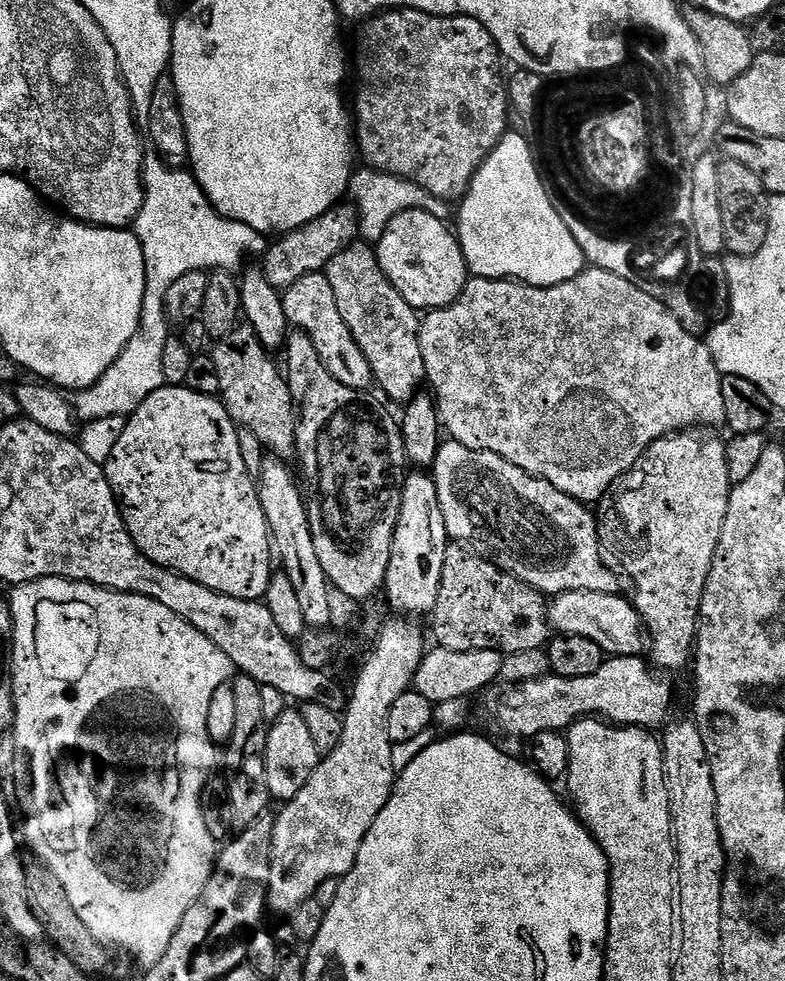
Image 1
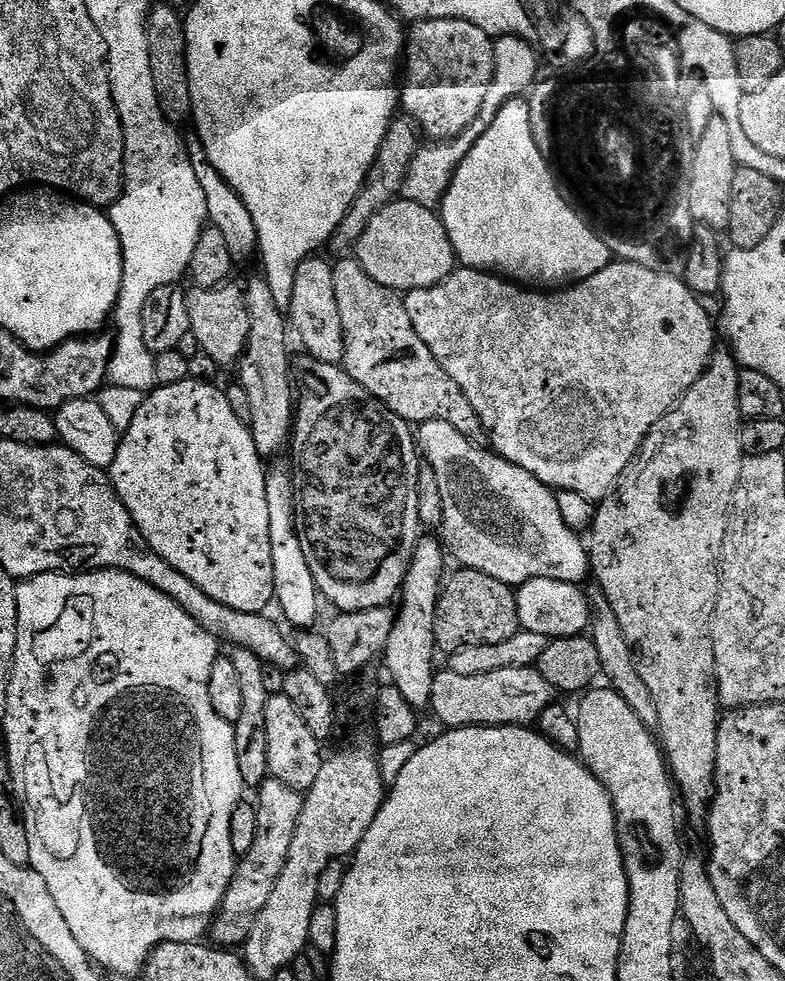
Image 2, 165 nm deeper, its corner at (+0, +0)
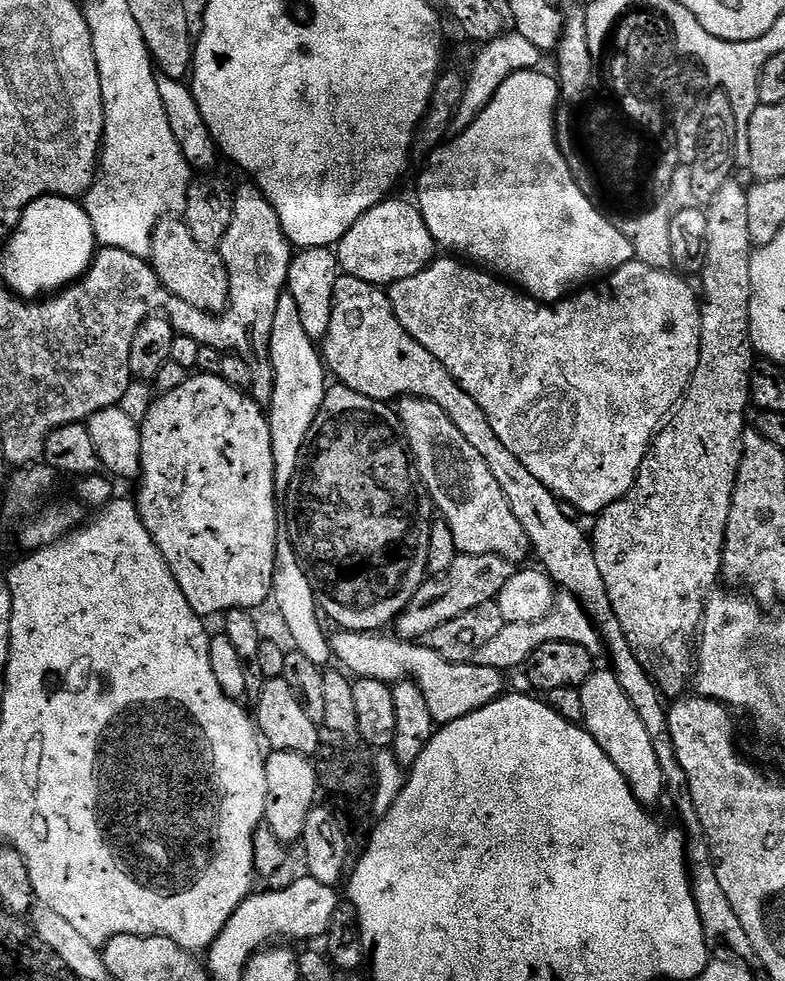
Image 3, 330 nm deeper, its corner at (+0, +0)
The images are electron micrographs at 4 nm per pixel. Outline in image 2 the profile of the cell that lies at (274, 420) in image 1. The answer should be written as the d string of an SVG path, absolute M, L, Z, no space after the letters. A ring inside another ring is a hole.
M229 282L218 288L193 287L191 291L187 293L190 326L194 338L198 338L200 351L210 354L221 370L228 370L231 364L232 367L239 365L250 338L250 314L245 289L241 285L239 288L236 282Z

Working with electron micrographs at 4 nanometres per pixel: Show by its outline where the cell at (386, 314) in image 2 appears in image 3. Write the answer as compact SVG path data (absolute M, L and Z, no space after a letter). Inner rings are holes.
M341 274L336 277L330 330L322 341L322 355L327 371L333 377L336 375L335 379L339 383L366 398L396 402L401 398L416 396L419 400L433 400L435 404L442 406L446 418L450 418L450 422L454 422L454 426L458 426L458 430L466 434L466 442L470 442L470 446L474 446L474 450L482 454L482 462L490 466L494 482L502 486L502 494L506 494L506 502L510 502L514 518L522 522L522 530L526 530L531 551L540 559L539 567L547 572L554 585L575 596L577 602L584 607L584 613L600 631L603 647L606 652L608 648L608 656L612 659L610 670L618 678L626 698L630 698L638 718L642 718L642 726L646 726L650 742L654 742L654 754L658 754L658 766L662 766L667 799L676 803L676 812L681 820L679 823L686 833L692 893L698 908L698 918L702 920L704 939L713 945L725 944L737 961L751 961L754 953L750 938L746 938L746 930L742 930L742 922L738 922L738 914L734 914L718 882L708 841L704 839L696 807L690 798L686 772L682 770L682 766L678 766L678 754L674 754L674 742L670 742L665 697L642 662L634 658L634 650L630 650L626 634L622 634L622 622L618 622L610 606L610 594L606 594L606 582L602 582L602 570L598 570L589 533L583 532L564 513L565 505L556 499L555 494L542 486L542 482L538 482L538 478L534 478L534 474L530 474L530 470L526 470L526 466L522 466L522 462L518 462L518 458L514 458L514 454L510 454L510 450L502 446L498 434L494 434L494 426L490 426L490 418L482 414L482 406L478 406L478 402L474 402L474 398L470 398L470 394L466 394L466 390L462 390L462 386L449 374L446 366L442 366L442 362L438 362L438 358L434 358L434 354L430 354L426 346L417 342L404 329L402 322L398 322L383 287L362 282L362 278L353 276Z

